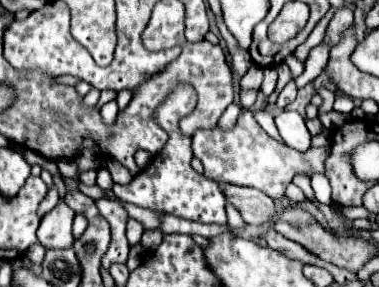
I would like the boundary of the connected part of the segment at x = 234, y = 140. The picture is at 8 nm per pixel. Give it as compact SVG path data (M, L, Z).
M244 109L230 131L220 129L200 129L192 137L192 151L204 163L204 175L220 183L232 183L242 187L256 187L270 195L272 199L282 199L286 195L288 183L296 175L324 173L324 161L330 153L328 147L312 147L308 151L296 151L288 145L272 139L252 117L252 111Z

